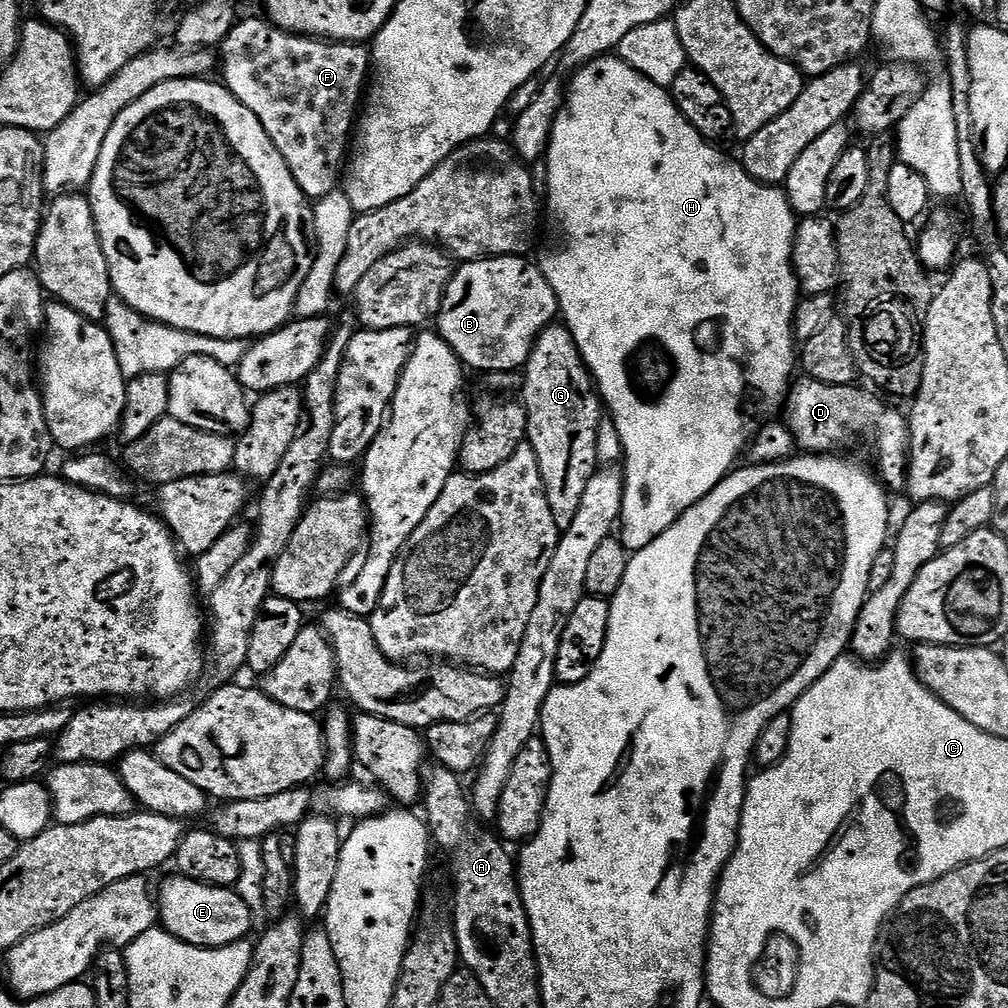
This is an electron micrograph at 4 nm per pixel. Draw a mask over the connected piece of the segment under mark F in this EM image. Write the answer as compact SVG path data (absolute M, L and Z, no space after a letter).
M264 18L261 20L241 19L218 46L218 68L221 73L224 71L224 77L222 77L224 87L230 90L230 94L234 94L234 98L238 98L238 102L242 102L242 106L246 106L246 110L254 110L254 118L258 118L258 122L262 122L262 130L266 130L266 134L270 134L270 142L274 142L274 146L278 146L278 154L282 154L282 158L286 160L290 174L294 174L294 182L298 182L298 186L307 194L309 201L318 201L326 194L336 190L342 180L342 169L346 164L350 137L353 135L354 125L358 120L358 109L361 107L362 97L366 92L366 81L370 76L369 49L364 44L347 44L345 40L293 36L290 32L275 28L271 22Z

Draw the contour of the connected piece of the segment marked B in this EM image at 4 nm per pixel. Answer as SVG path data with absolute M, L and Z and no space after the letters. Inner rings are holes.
M493 256L461 263L453 271L452 280L446 286L442 298L438 331L441 338L452 347L461 364L469 369L477 368L481 374L514 372L523 369L528 363L536 340L557 316L554 290L533 261L531 264L524 256Z

